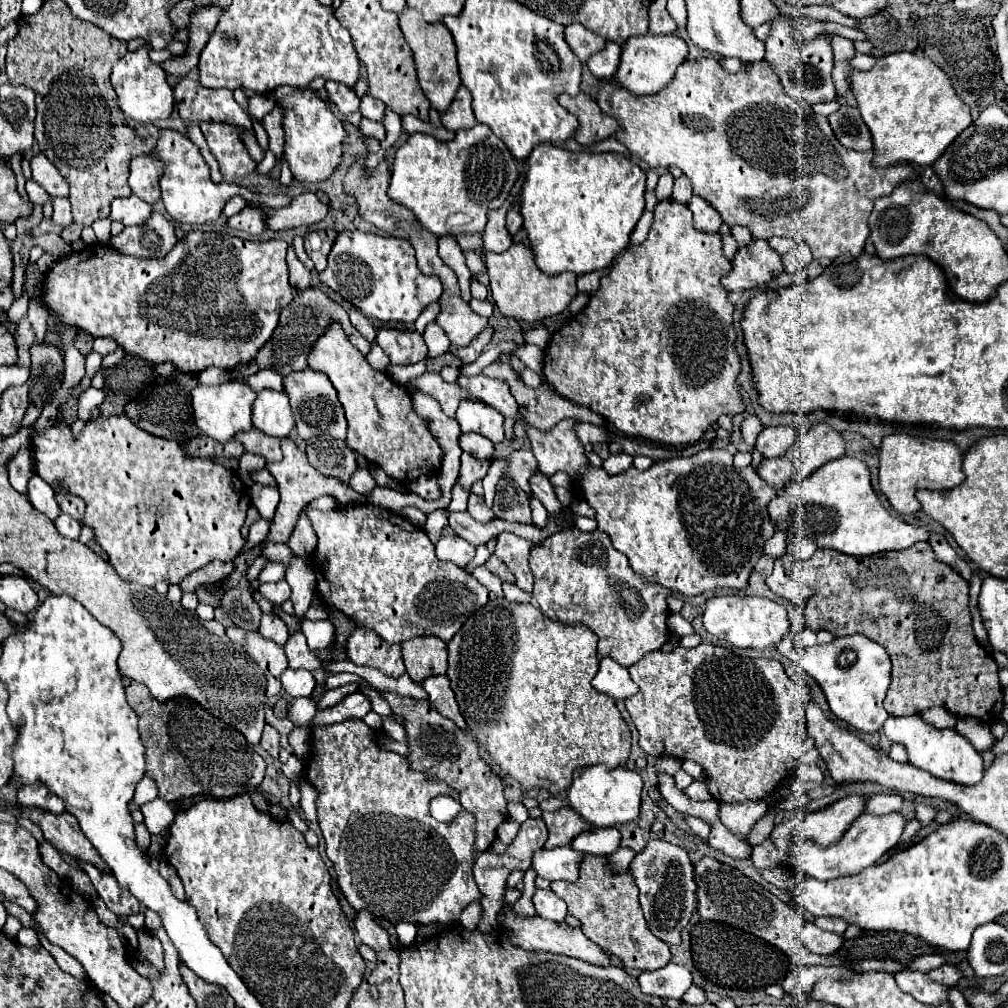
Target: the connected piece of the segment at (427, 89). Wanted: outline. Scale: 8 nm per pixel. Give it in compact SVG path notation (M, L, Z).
M406 7L404 13L400 15L400 27L402 27L402 33L404 33L406 41L410 43L412 51L414 51L420 85L422 85L426 97L430 99L430 103L432 103L434 109L438 109L440 113L444 113L448 109L448 105L452 103L452 97L456 95L458 87L462 85L460 75L458 75L456 45L454 45L452 33L448 31L448 27L444 23L428 25L420 17L420 13L416 9L412 9L412 7Z

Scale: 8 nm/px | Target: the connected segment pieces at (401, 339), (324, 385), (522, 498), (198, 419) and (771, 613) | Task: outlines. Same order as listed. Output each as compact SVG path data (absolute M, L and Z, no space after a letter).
M378 329L376 343L390 357L392 365L420 363L428 357L426 343L418 331L400 331L400 329Z
M306 367L302 371L294 371L294 373L284 377L284 391L290 397L296 429L298 429L298 435L302 439L310 439L310 437L316 437L320 433L328 433L336 439L346 441L348 423L346 423L346 417L344 417L344 409L338 401L336 389L332 387L330 379L324 373L314 371L310 367Z
M508 479L498 481L492 511L496 513L498 519L504 521L532 523L530 495L516 481L508 481Z
M226 381L226 383L220 383L220 385L212 385L212 387L196 385L192 389L194 425L200 429L202 435L208 435L214 441L226 443L234 437L234 433L246 431L246 429L252 427L250 409L252 409L254 399L256 399L256 393L248 385L238 383L238 381Z
M724 595L710 597L704 609L704 627L720 641L728 641L734 647L752 647L766 649L774 647L790 627L788 613L784 605L778 605L764 597L740 597L740 595Z

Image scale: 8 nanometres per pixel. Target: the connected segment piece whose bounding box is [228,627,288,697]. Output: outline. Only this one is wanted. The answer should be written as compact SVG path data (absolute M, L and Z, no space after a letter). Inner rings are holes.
M228 627L228 637L232 641L244 645L244 649L250 653L250 657L260 665L260 669L266 675L266 695L274 697L280 693L280 675L288 667L288 657L282 647L274 645L272 639L262 637L258 631L248 633L238 627Z

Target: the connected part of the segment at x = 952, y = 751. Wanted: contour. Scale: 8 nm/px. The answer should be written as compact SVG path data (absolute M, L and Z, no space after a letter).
M912 715L907 717L889 716L882 730L884 735L888 735L890 741L900 743L900 745L906 747L908 761L912 765L932 773L938 779L954 781L954 783L960 783L960 785L974 785L982 779L984 767L982 767L980 753L956 729L936 729L934 725L922 721L920 715Z

